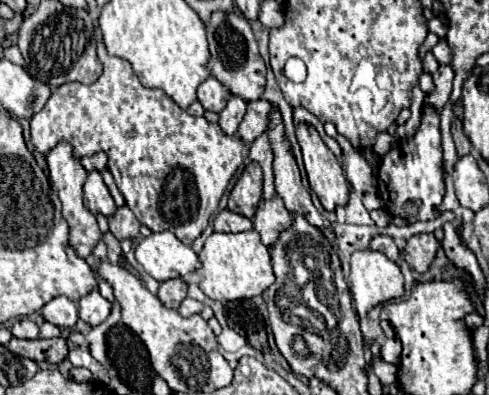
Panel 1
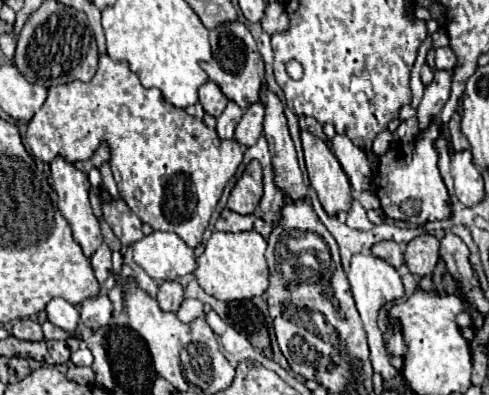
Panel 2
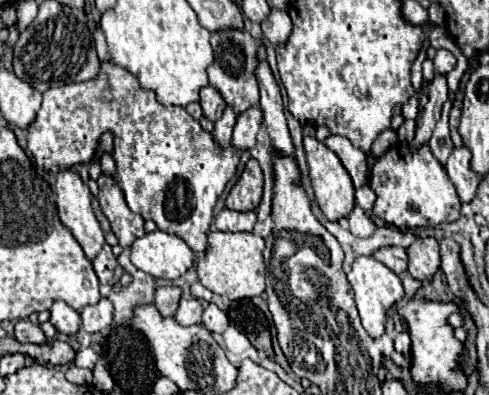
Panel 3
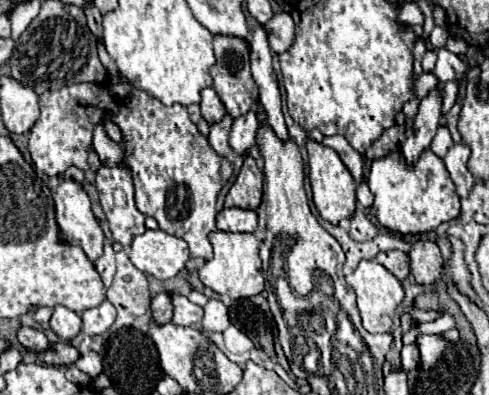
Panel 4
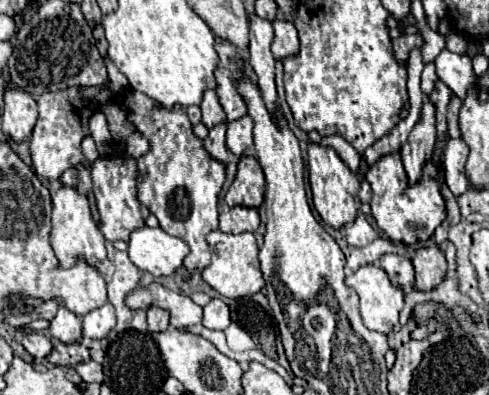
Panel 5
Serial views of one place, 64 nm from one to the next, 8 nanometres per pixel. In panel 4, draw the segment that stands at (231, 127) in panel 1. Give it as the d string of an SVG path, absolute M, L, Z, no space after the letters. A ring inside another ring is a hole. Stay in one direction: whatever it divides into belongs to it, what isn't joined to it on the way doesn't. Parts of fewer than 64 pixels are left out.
M226 114L218 124L210 126L210 134L208 134L208 144L214 148L216 154L226 156L230 146L228 146L228 134L230 134L230 126L232 126L232 118Z

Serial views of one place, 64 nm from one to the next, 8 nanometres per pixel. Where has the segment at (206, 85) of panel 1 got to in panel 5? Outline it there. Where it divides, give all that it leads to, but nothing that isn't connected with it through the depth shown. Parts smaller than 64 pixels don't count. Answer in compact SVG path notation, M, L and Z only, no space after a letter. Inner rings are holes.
M214 90L204 92L204 100L202 100L200 108L202 108L202 124L206 128L214 128L226 120L226 114L224 114Z

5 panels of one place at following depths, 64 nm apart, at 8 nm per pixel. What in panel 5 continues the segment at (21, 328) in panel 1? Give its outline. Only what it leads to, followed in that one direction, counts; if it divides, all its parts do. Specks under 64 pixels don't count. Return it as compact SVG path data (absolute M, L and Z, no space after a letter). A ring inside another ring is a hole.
M28 332L28 334L24 334L22 344L24 344L24 348L26 348L36 360L48 358L50 352L52 352L52 340L46 338L44 334L38 334L38 332Z

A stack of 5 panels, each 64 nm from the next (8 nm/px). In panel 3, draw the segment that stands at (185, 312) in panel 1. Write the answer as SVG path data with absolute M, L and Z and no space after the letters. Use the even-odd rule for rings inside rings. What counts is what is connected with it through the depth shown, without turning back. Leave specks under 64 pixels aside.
M182 296L178 302L178 310L176 310L174 318L182 326L192 326L192 324L198 324L202 320L202 312L204 312L204 308L198 300Z

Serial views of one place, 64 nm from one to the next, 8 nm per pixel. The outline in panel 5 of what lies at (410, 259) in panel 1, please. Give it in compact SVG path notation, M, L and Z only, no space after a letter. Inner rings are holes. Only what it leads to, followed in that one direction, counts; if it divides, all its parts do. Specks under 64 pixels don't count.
M436 246L416 250L412 264L416 268L416 288L422 292L434 290L446 280L446 258Z

